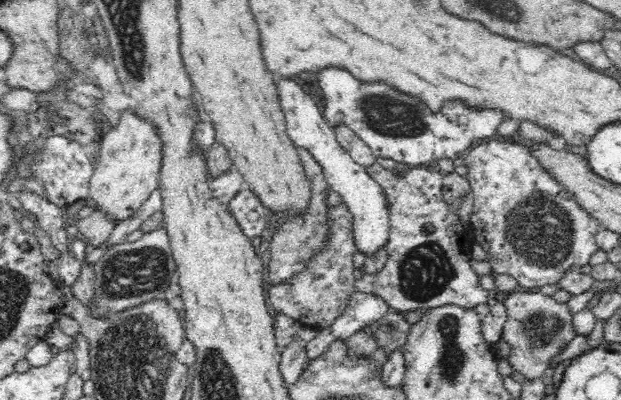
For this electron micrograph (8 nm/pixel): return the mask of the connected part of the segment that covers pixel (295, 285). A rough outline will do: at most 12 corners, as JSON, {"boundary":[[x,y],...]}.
{"boundary":[[328,193],[330,236],[306,270],[268,291],[318,332],[354,290],[354,215]]}

